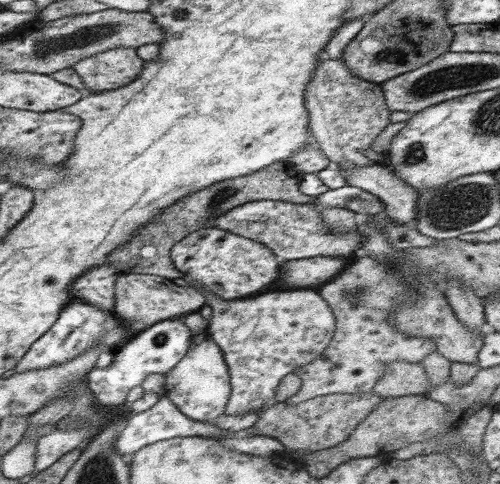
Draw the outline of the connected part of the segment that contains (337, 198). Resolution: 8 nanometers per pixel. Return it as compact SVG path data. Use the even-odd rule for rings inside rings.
M347 185L321 193L315 197L313 206L321 212L327 207L340 207L354 211L356 215L367 216L385 212L385 204L377 196L364 189Z

